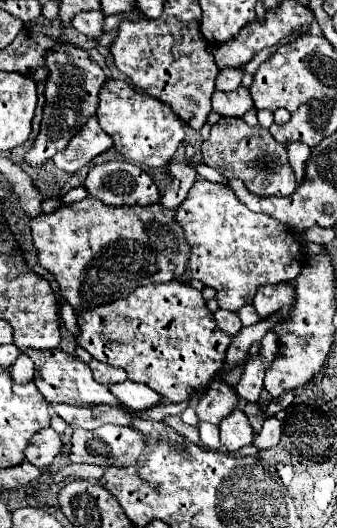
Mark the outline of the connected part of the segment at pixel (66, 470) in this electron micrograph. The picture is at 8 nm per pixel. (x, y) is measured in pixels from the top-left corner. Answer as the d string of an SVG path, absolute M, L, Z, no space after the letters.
M70 464L55 473L52 478L56 484L69 476L79 478L79 480L97 482L97 480L101 478L101 474L103 474L103 472L105 472L105 470L103 470L101 466L93 466L93 464Z

